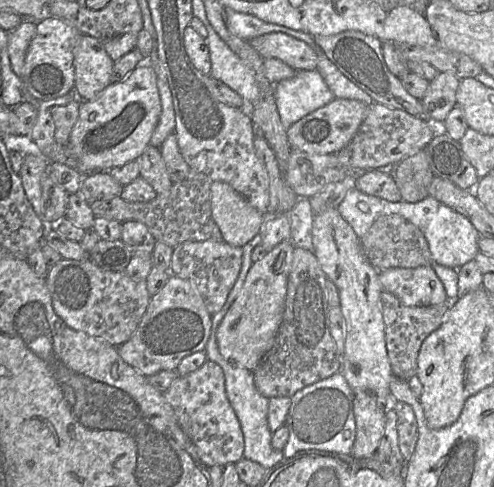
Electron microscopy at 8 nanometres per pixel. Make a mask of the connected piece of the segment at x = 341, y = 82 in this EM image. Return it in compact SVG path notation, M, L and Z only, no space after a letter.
M285 27L285 34L307 43L317 52L318 64L316 70L321 74L335 98L359 100L367 105L374 103L373 99L365 91L349 80L328 59L323 50L314 42L313 36L288 27Z

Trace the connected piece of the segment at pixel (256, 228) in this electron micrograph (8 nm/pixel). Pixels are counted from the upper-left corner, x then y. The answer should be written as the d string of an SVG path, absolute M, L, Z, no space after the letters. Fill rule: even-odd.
M213 181L210 191L212 218L226 243L243 247L260 233L264 215L241 194L220 181Z

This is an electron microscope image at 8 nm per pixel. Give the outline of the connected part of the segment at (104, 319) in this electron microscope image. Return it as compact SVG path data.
M62 258L48 269L46 283L55 313L70 328L90 336L105 339L118 347L137 329L151 296L146 280L135 281L124 271L108 271L97 266L91 259L73 260Z

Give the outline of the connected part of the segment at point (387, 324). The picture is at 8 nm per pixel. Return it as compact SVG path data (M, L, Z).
M382 291L380 305L383 314L384 334L388 359L393 375L409 380L417 372L417 357L423 341L440 327L450 302L431 306L405 306L393 294Z

